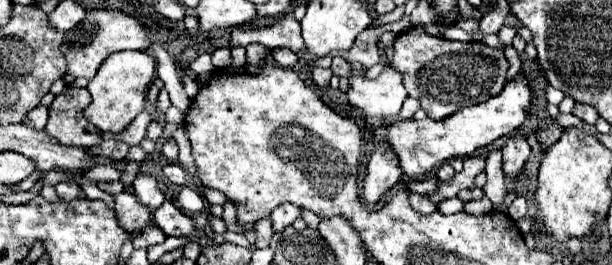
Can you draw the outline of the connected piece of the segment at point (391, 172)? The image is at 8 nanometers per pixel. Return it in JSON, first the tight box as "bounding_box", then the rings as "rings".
{"bounding_box":[363,144,403,206],"rings":[[[385,144],[385,148],[375,146],[375,152],[367,164],[367,176],[363,182],[363,196],[367,206],[375,206],[377,200],[391,190],[399,180],[403,178],[403,172],[399,170],[399,158],[393,154],[393,150]]]}

